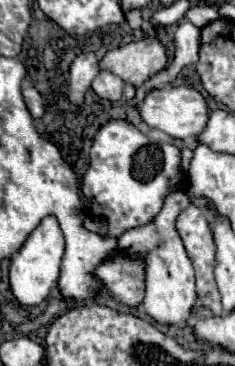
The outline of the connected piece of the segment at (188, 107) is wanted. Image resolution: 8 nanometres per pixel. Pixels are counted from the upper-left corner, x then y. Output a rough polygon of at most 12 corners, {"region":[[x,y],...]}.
{"region":[[190,85],[146,95],[140,115],[170,137],[204,131],[210,107]]}

